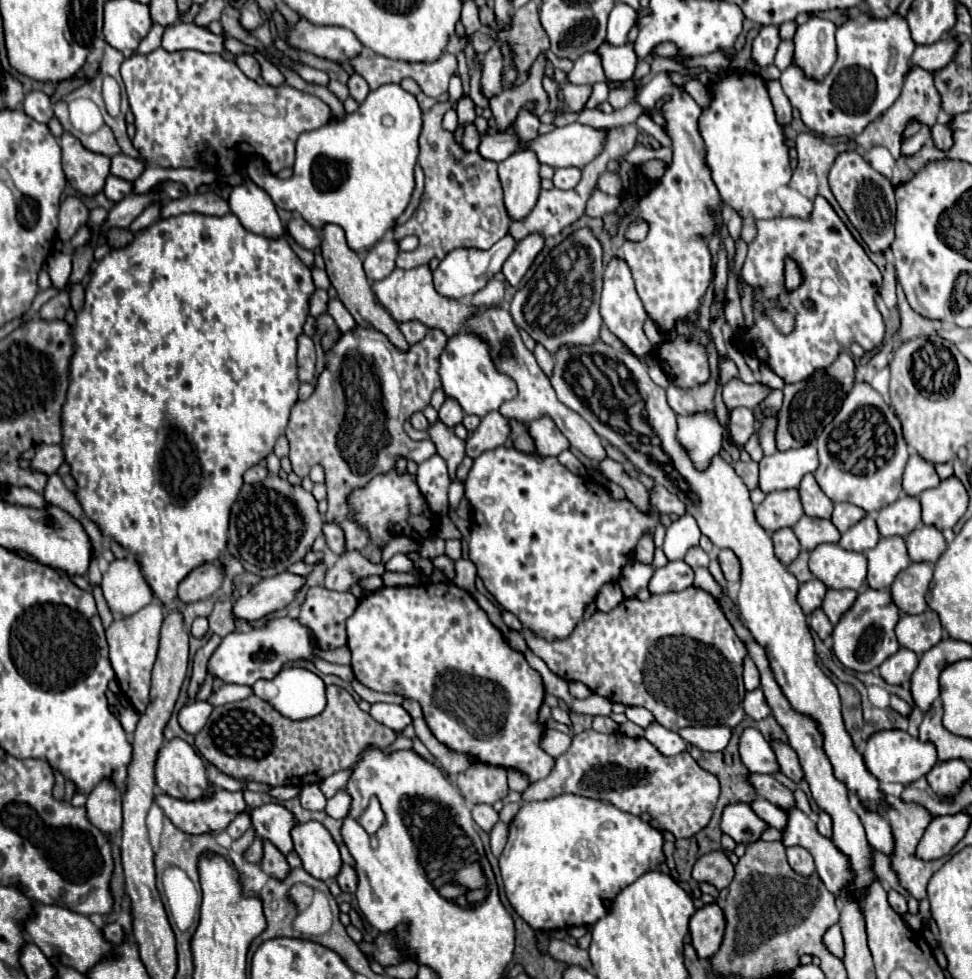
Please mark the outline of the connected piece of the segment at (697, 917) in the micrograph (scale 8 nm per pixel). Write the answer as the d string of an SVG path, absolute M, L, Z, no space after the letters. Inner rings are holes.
M708 904L690 918L692 946L698 958L712 958L722 942L724 934L724 916L718 904Z

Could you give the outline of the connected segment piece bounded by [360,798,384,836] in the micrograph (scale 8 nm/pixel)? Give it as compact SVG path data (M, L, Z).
M372 798L370 806L366 808L366 812L360 818L360 824L364 826L364 830L368 830L368 834L374 836L374 832L382 826L382 822L384 822L384 814L380 810L380 804L376 802L376 798Z

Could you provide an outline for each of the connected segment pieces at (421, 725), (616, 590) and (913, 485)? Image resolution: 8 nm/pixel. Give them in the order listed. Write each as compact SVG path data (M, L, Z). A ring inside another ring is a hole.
M424 718L414 720L414 728L416 728L416 736L436 756L436 760L440 762L440 766L444 768L444 772L458 774L458 772L462 772L462 770L466 770L466 768L470 768L474 764L474 758L472 756L462 754L462 752L456 752L456 750L448 748L446 744L438 742L436 736L430 732L430 728L428 728L428 724L426 724Z
M608 584L604 586L604 590L600 590L600 594L596 596L596 606L600 612L610 612L612 608L616 608L620 602L624 600L622 590L618 584Z
M912 452L904 470L904 492L910 496L918 496L920 492L934 488L938 484L940 478L934 470L934 464L920 458L918 452Z

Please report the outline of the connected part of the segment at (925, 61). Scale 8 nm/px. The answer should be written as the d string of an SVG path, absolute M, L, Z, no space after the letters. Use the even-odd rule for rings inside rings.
M940 40L930 46L916 46L912 54L912 66L936 72L952 60L952 54L956 54L956 40Z

